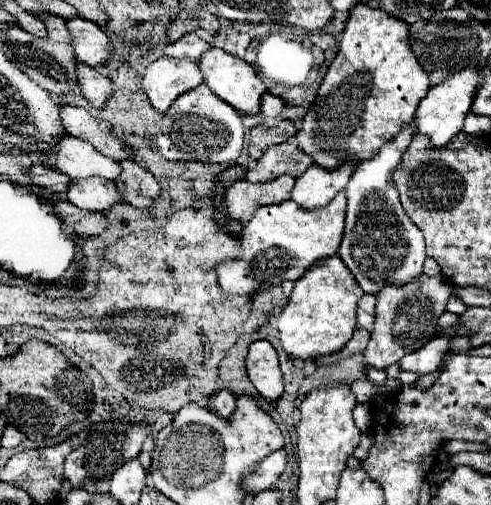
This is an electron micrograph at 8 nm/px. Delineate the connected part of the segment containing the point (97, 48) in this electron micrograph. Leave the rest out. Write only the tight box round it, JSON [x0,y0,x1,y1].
[67,17,111,67]

